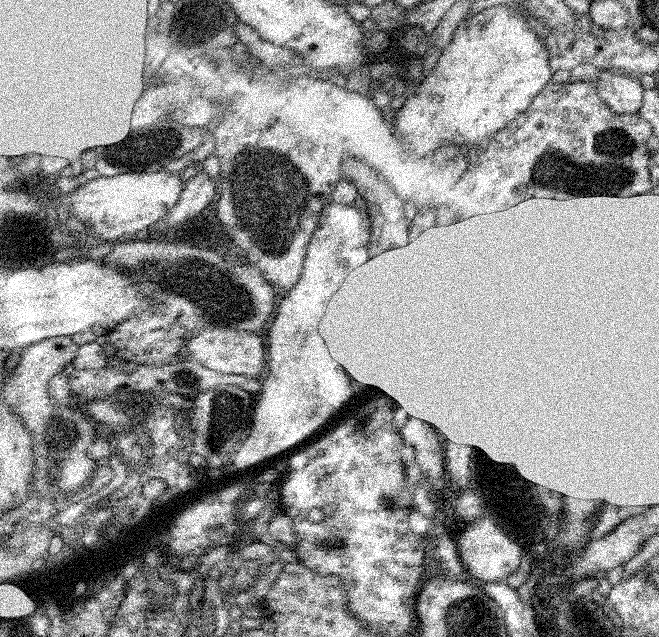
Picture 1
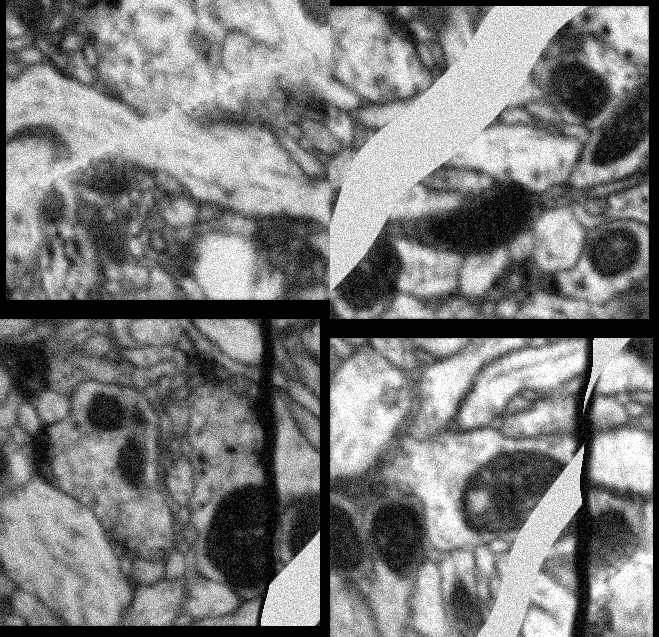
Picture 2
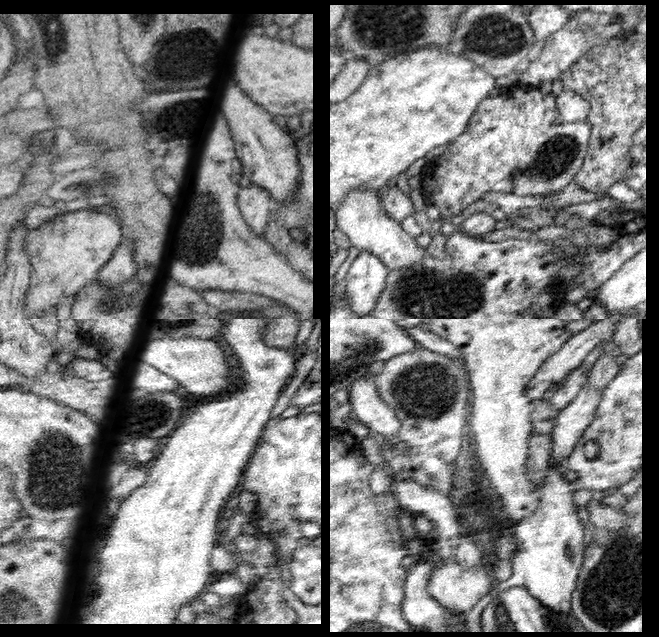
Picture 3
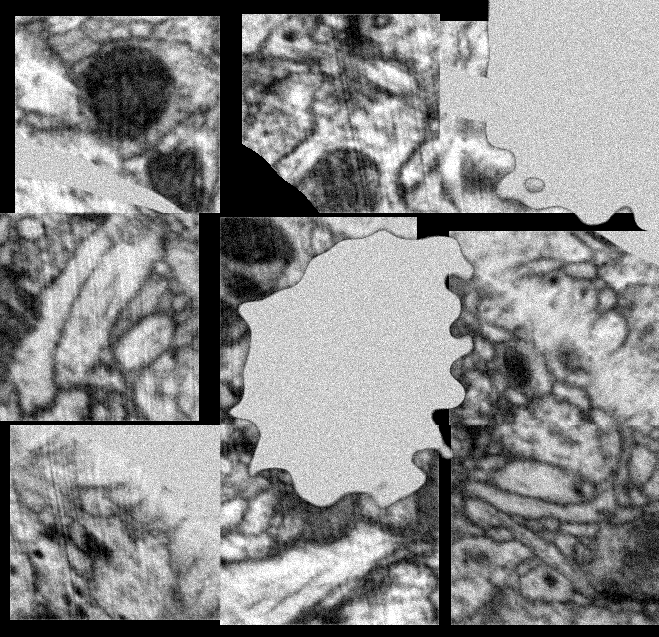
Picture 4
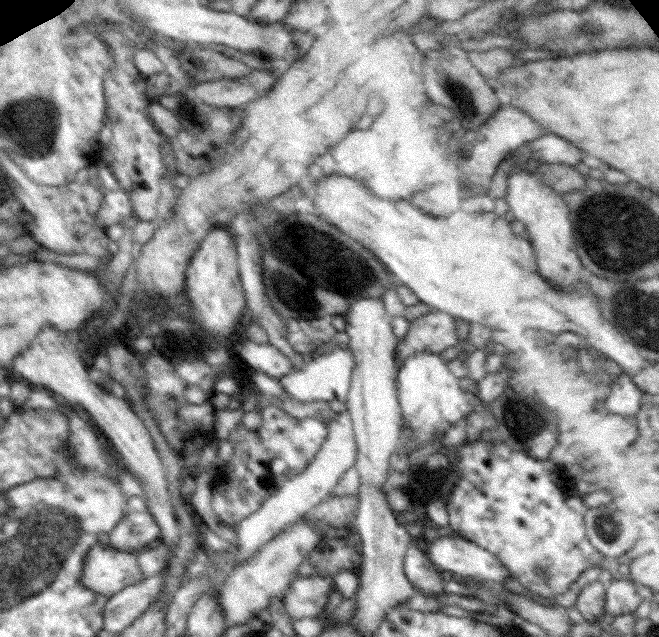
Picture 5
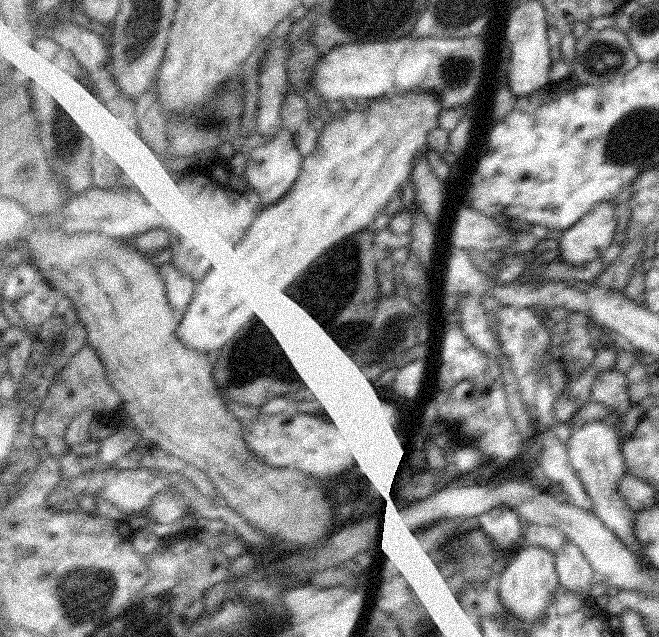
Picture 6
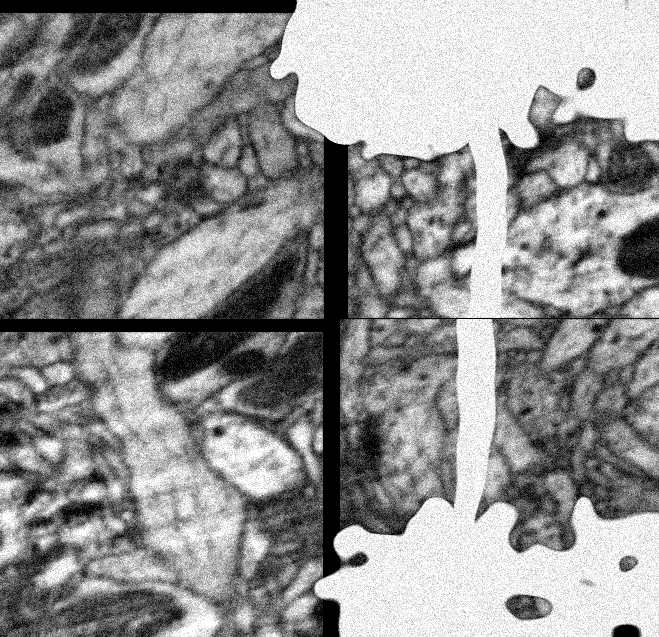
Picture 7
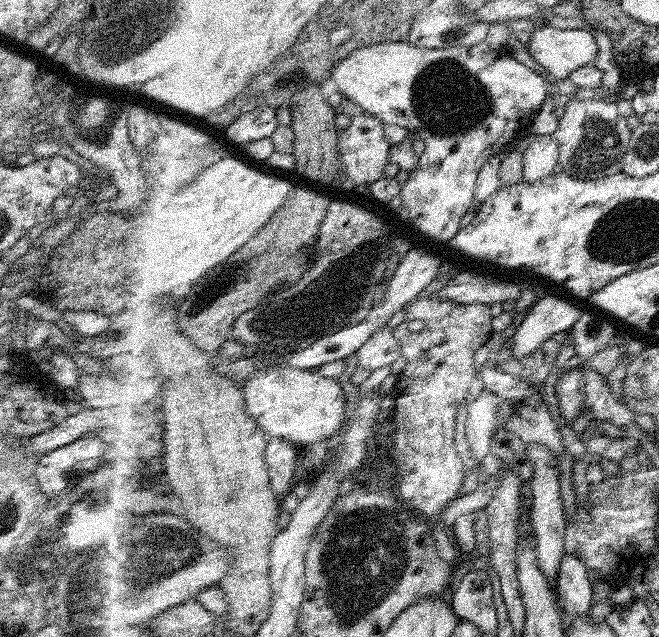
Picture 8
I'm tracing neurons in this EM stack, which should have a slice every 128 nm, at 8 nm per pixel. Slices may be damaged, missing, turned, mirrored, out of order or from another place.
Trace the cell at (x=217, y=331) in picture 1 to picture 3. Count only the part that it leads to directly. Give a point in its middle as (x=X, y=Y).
(x=199, y=363)

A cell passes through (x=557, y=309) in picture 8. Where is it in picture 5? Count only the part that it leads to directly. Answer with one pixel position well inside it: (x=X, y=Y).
(x=452, y=555)

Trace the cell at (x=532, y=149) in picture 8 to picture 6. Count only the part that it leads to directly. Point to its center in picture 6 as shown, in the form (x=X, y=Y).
(x=528, y=31)

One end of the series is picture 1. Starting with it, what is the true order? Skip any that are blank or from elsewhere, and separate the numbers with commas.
1, 2, 3, 4, 5, 6, 7, 8

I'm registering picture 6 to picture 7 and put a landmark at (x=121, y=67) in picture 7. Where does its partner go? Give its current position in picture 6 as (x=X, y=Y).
(x=148, y=74)

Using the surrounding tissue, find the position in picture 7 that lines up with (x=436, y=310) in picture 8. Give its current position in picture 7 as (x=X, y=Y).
(x=404, y=361)

